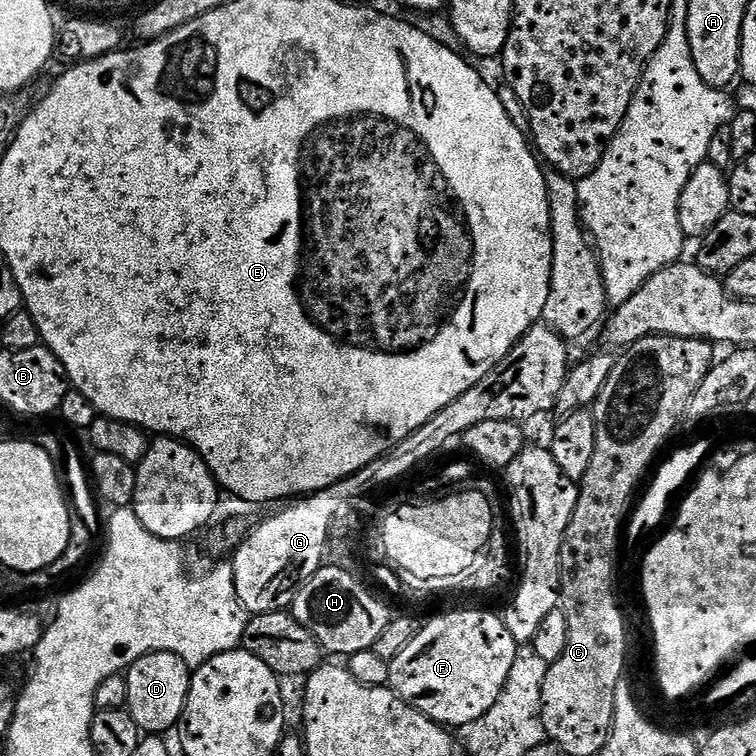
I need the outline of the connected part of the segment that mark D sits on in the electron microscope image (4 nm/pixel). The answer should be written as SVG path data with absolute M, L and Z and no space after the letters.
M147 652L142 659L134 662L126 669L128 676L128 706L126 712L137 724L141 733L164 734L167 728L175 729L181 723L184 706L188 701L188 685L190 683L190 669L188 665L169 652Z

